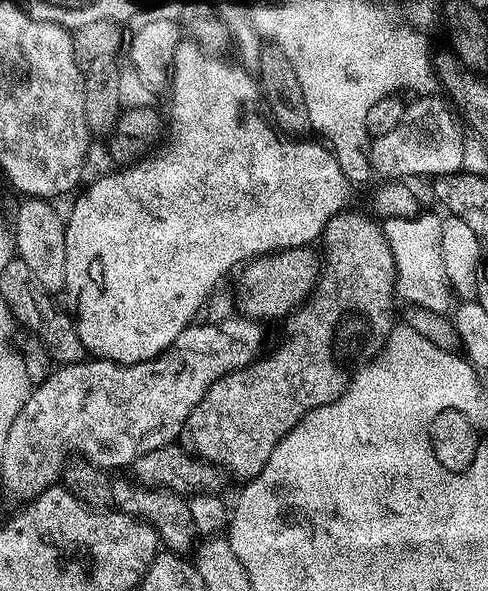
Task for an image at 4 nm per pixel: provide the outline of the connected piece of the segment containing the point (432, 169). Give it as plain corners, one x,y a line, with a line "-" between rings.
431,95
414,98
402,108
399,123
387,133
372,140
371,167
381,179
413,179
415,175
450,175
462,170
463,135
453,133
458,125
442,99
433,99

